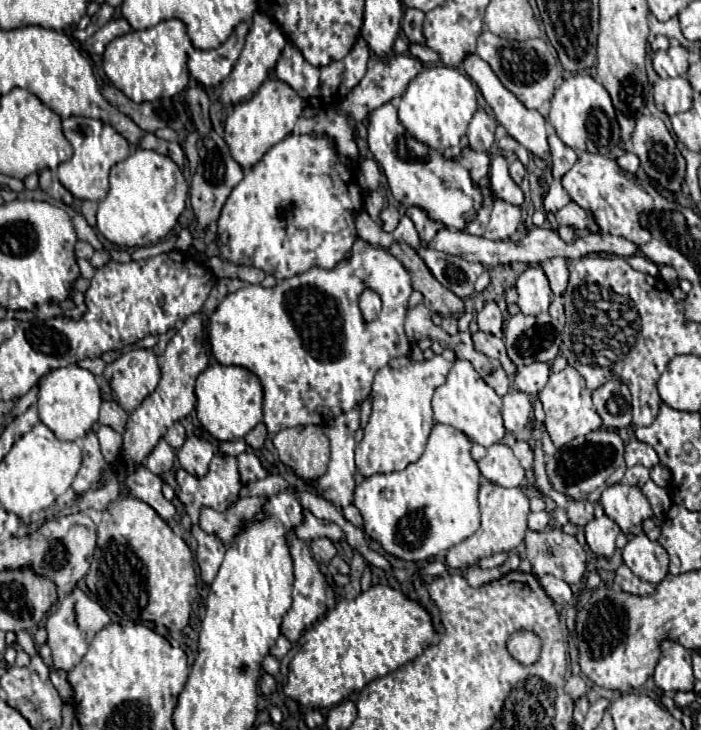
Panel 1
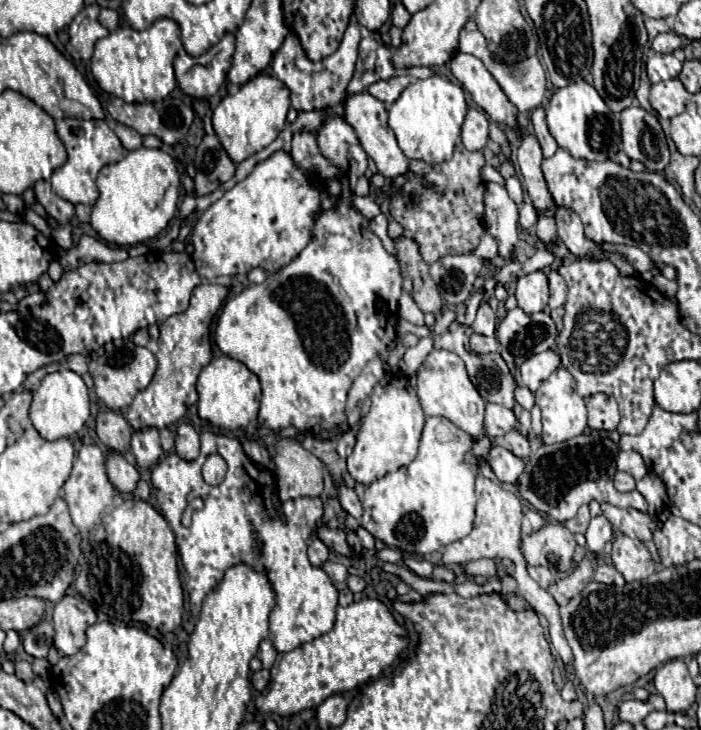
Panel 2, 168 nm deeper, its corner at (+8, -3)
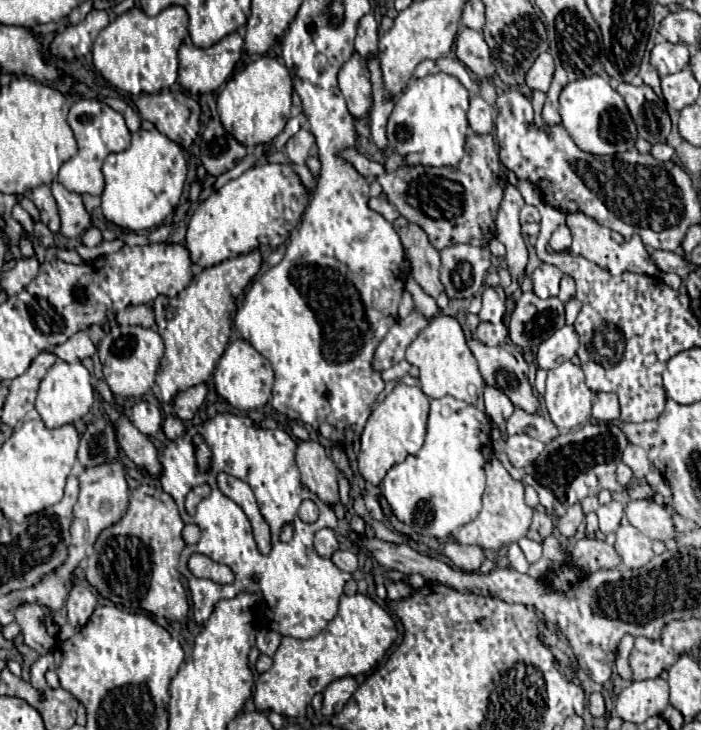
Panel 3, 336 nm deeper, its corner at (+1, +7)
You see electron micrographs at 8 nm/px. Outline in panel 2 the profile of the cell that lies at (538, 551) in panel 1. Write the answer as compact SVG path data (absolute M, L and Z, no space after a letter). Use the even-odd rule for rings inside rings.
M545 524L541 530L523 536L521 552L529 566L555 566L557 572L567 572L575 552L573 534L563 524Z

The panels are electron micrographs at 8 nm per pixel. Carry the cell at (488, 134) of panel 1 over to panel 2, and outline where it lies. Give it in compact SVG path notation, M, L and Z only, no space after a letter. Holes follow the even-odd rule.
M471 108L465 116L463 128L461 128L461 136L463 136L463 144L467 150L483 150L487 144L487 116L475 108Z

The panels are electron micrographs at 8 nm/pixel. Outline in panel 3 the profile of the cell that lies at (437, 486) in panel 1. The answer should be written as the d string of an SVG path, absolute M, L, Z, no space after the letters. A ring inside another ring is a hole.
M454 396L430 400L426 442L416 456L394 464L384 482L382 494L396 518L418 534L444 540L454 530L472 522L482 506L486 486L484 464L492 458L492 440L488 416Z

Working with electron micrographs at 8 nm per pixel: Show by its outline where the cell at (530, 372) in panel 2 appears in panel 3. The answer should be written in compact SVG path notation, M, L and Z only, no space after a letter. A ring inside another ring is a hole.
M562 326L536 352L536 364L544 370L552 370L562 362L568 362L578 352L578 334L574 326Z

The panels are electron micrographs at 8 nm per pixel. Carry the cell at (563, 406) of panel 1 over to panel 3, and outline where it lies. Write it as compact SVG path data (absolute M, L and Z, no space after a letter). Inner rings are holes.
M564 362L548 372L544 402L558 428L574 428L590 420L592 390L584 382L584 372L572 362Z

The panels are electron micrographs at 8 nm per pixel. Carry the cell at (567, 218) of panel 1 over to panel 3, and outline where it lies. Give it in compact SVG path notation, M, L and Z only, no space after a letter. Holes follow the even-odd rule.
M582 212L568 214L566 226L570 228L570 234L572 234L570 252L584 256L586 260L608 270L610 274L622 274L622 272L636 272L636 274L644 274L644 276L660 276L662 274L658 270L658 266L652 262L652 258L650 258L650 254L648 254L642 238L638 234L632 236L630 242L624 242L624 238L618 232L600 226L596 220L592 220L590 216L586 216Z

